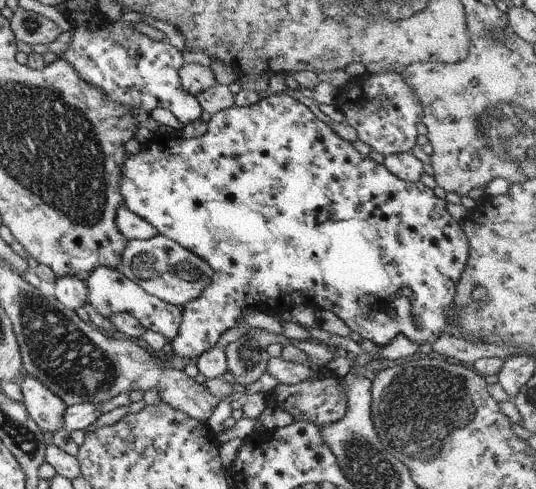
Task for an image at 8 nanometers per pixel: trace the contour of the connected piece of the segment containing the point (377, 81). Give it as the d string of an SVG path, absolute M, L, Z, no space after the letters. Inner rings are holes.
M400 73L367 74L359 86L349 82L347 90L339 90L336 94L334 106L343 114L344 121L355 129L357 138L373 152L385 157L409 152L415 144L415 128L420 122L421 105L417 96L413 96L413 90L403 82Z

